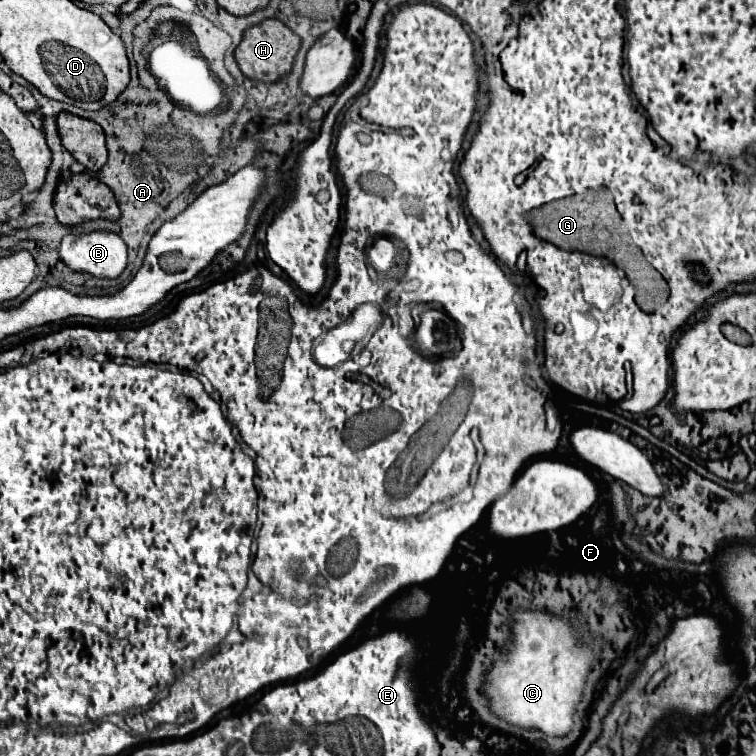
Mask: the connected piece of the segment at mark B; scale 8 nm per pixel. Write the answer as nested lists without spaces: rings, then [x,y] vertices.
[[[69,233],[61,241],[59,255],[71,271],[99,279],[117,279],[127,267],[125,243],[113,233]]]

